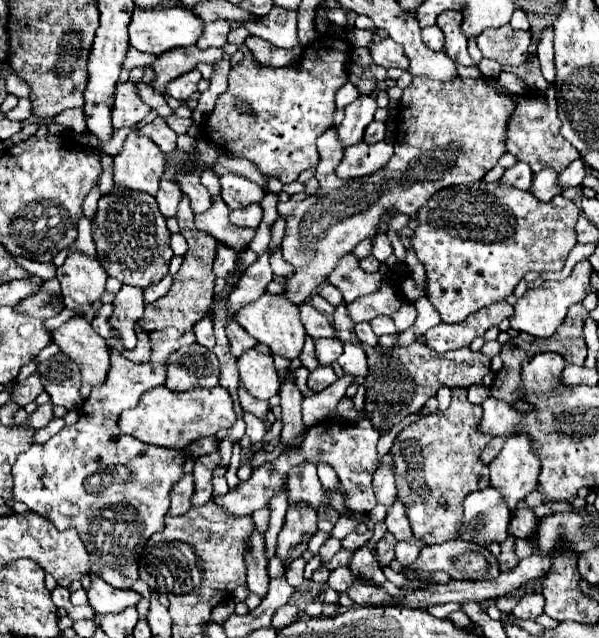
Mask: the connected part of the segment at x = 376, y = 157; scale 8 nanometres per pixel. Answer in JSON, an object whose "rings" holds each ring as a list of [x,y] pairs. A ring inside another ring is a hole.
{"rings":[[[382,140],[380,144],[354,144],[344,150],[344,158],[336,168],[340,178],[360,178],[378,172],[392,158],[394,144]]]}

